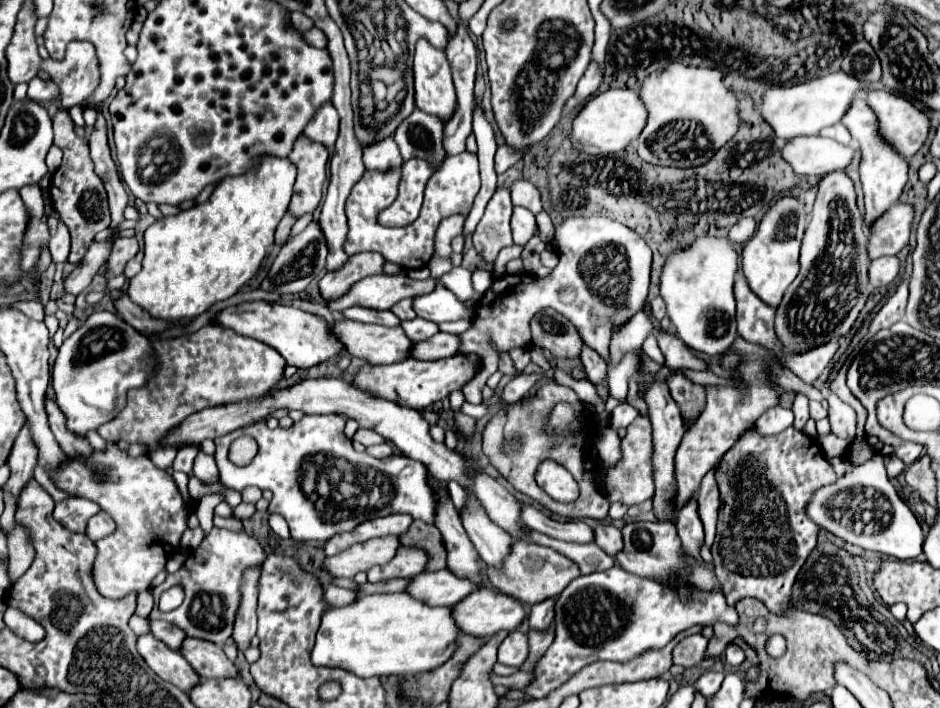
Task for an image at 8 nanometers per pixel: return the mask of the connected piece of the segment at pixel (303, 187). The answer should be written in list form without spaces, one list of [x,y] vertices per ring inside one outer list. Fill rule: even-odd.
[[[303,134],[297,138],[297,144],[289,154],[289,160],[297,166],[297,182],[289,214],[315,212],[323,196],[329,158],[330,154],[323,144],[317,144]]]

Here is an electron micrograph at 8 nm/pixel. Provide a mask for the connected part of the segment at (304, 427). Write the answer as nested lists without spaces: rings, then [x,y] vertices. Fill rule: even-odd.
[[[325,414],[325,416],[303,416],[299,422],[295,422],[291,428],[267,428],[265,422],[255,422],[251,426],[239,428],[237,432],[225,434],[223,438],[215,440],[215,462],[219,468],[219,478],[227,488],[233,488],[241,492],[247,486],[257,486],[261,490],[271,490],[273,500],[269,506],[269,512],[281,514],[291,530],[291,538],[295,542],[307,542],[307,540],[329,540],[335,534],[353,532],[361,522],[389,516],[389,514],[411,514],[413,520],[423,520],[433,524],[435,514],[435,496],[433,488],[427,482],[425,468],[421,462],[411,460],[401,454],[393,454],[385,460],[371,458],[367,454],[357,454],[351,446],[351,440],[343,432],[345,418],[337,414]],[[241,434],[249,434],[257,440],[259,452],[247,466],[235,466],[229,460],[229,446],[235,438]]]

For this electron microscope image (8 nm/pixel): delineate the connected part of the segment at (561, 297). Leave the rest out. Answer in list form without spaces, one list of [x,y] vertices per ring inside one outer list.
[[[575,216],[555,228],[555,240],[559,242],[559,264],[553,274],[547,278],[533,278],[533,274],[505,274],[495,278],[479,302],[473,328],[461,334],[465,340],[461,354],[477,354],[483,363],[479,374],[463,388],[469,404],[483,402],[481,390],[489,376],[498,370],[499,354],[491,348],[491,342],[505,352],[517,346],[529,346],[529,320],[541,308],[551,306],[563,314],[605,360],[609,356],[613,326],[627,322],[643,308],[651,282],[651,248],[633,230],[601,216]]]

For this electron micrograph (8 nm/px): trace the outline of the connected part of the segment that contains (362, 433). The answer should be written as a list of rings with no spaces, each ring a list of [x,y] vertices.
[[[359,428],[353,436],[353,440],[365,444],[365,446],[371,446],[371,444],[379,444],[379,442],[385,442],[383,436],[379,436],[375,430],[369,430],[369,428]]]

